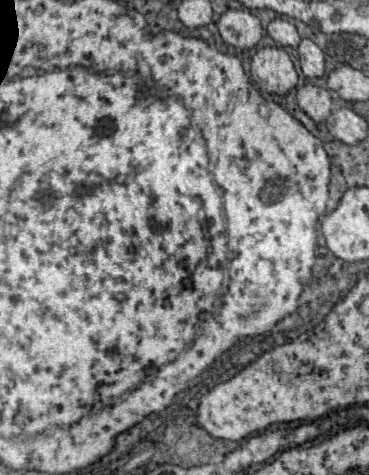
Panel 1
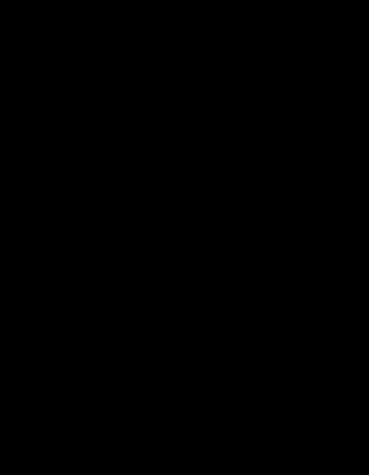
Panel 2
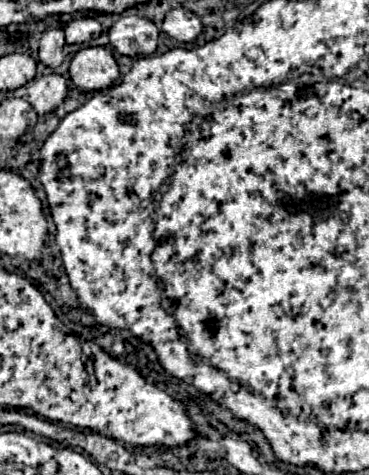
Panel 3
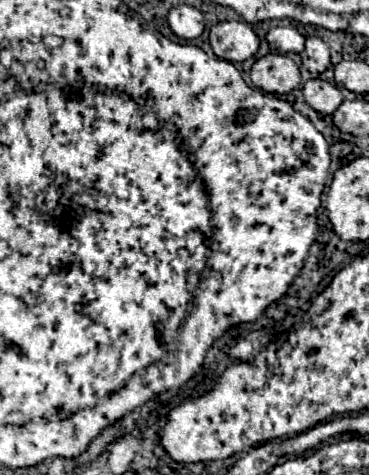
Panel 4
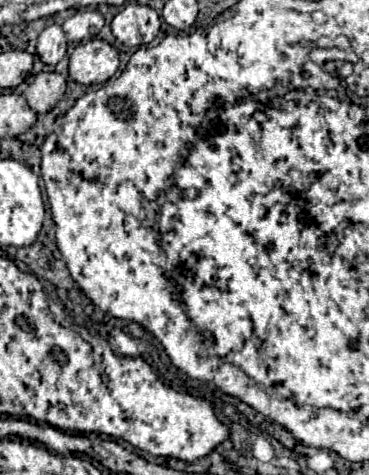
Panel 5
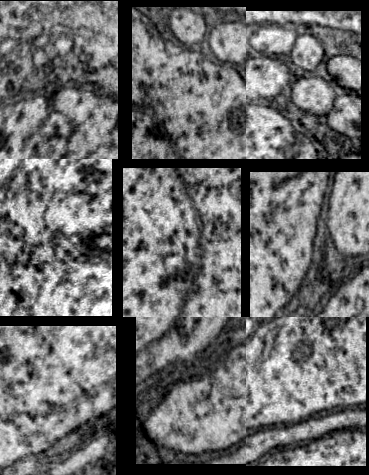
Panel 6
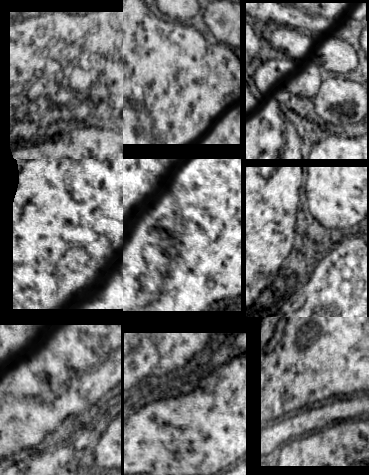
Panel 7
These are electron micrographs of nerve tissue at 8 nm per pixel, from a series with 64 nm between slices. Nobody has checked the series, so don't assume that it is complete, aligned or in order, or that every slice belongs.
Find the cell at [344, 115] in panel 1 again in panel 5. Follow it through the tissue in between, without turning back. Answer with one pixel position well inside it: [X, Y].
[6, 116]

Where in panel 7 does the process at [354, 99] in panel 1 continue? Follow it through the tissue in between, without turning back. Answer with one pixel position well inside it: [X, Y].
[337, 56]

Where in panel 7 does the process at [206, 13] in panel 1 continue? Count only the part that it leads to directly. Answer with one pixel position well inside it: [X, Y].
[178, 1]

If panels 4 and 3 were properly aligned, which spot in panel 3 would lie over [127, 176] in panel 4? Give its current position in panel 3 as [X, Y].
[240, 168]

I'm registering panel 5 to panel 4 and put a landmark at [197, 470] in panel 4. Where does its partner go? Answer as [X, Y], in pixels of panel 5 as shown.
[175, 463]

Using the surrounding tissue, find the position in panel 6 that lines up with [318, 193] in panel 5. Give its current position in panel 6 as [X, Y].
[27, 192]

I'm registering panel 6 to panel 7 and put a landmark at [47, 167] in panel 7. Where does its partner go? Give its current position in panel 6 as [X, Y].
[12, 158]

